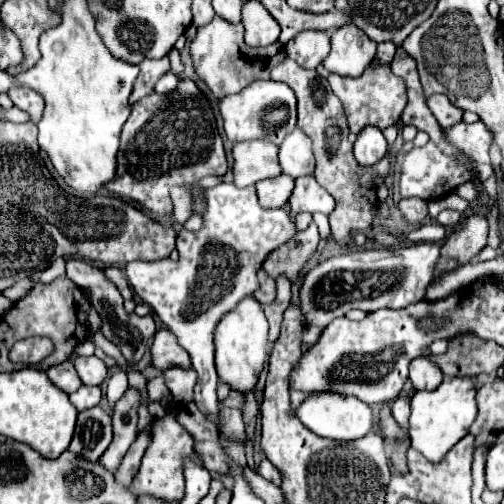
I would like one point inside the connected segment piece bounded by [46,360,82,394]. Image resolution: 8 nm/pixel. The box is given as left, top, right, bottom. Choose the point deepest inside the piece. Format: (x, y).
(63, 375)

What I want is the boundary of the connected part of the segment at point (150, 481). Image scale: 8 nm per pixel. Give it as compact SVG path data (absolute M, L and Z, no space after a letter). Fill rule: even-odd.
M164 416L152 422L152 442L146 449L140 468L130 484L130 490L138 496L140 494L152 494L158 498L170 500L182 500L184 496L184 476L182 476L182 450L192 450L192 438L190 434L174 420L174 416Z

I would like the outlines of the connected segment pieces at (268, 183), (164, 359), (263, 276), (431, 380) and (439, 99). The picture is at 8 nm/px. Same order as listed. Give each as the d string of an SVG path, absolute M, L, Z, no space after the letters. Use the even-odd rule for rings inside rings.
M280 174L270 180L262 180L256 184L260 206L264 208L276 208L284 206L290 198L290 192L294 188L294 178L288 174Z
M158 330L152 342L152 364L158 370L166 368L190 368L188 352L178 344L178 338L170 330Z
M260 268L258 272L258 290L254 292L254 298L264 306L270 304L270 300L274 300L274 280Z
M420 356L410 362L410 382L416 390L434 390L440 386L442 378L442 370L428 356Z
M432 94L432 96L428 96L426 104L428 104L428 108L434 114L434 118L438 120L438 124L444 130L452 128L454 124L458 124L462 120L462 110L456 108L456 106L452 106L450 100L444 94Z

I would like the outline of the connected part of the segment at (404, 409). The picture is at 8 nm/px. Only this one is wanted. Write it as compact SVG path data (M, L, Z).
M398 396L394 402L392 402L392 416L394 420L398 422L398 426L402 428L408 428L408 418L410 418L410 398L408 396Z

